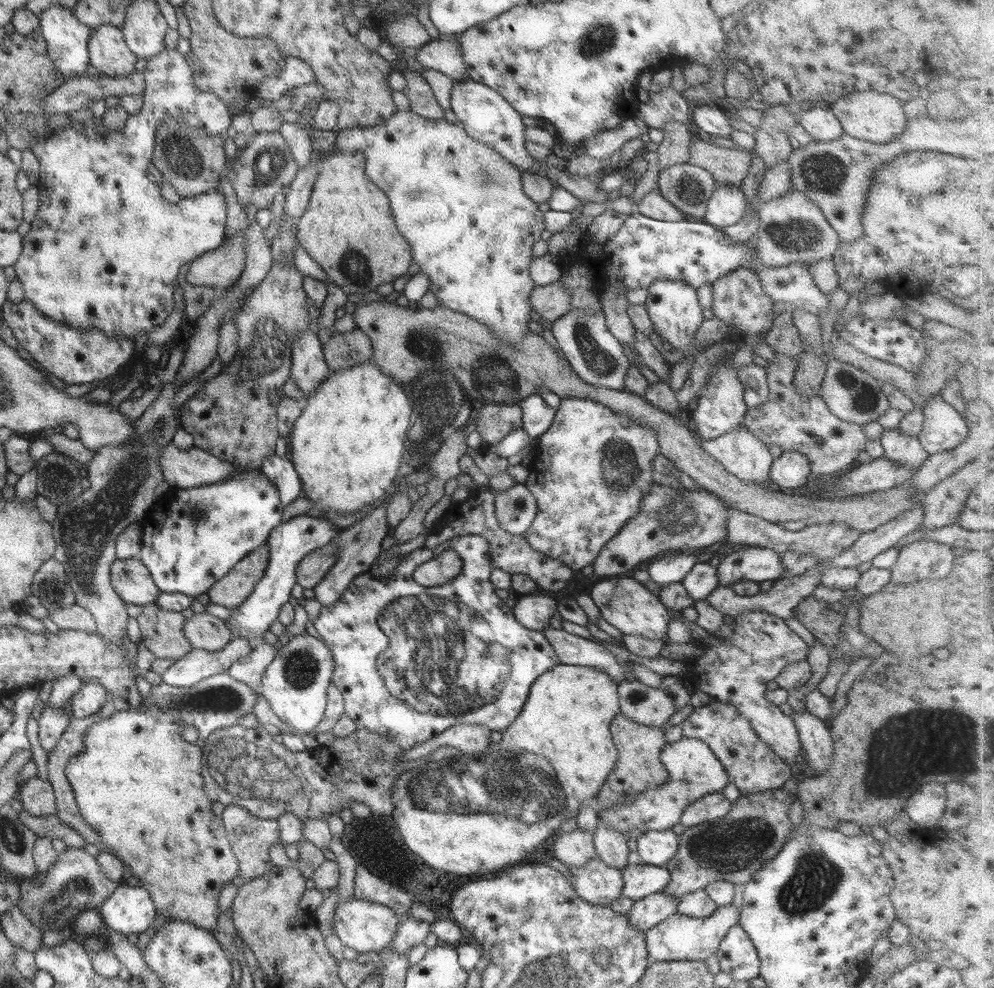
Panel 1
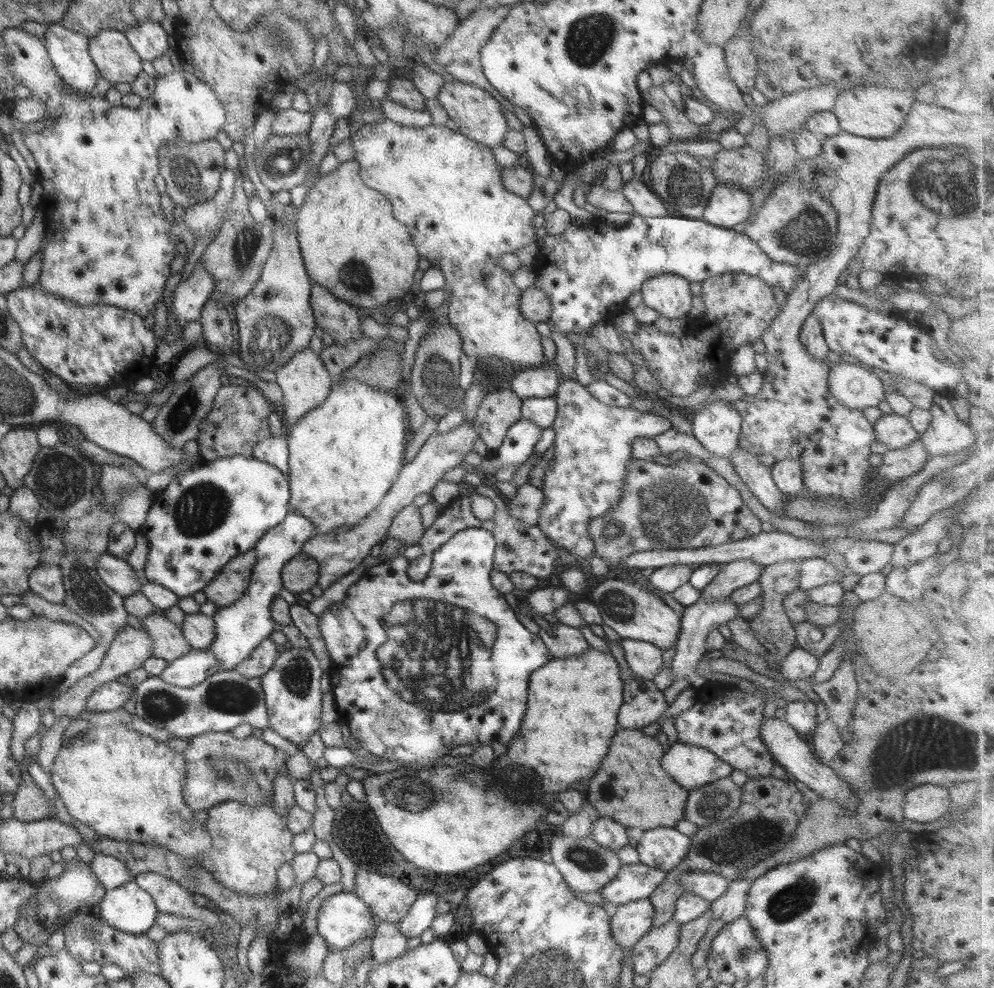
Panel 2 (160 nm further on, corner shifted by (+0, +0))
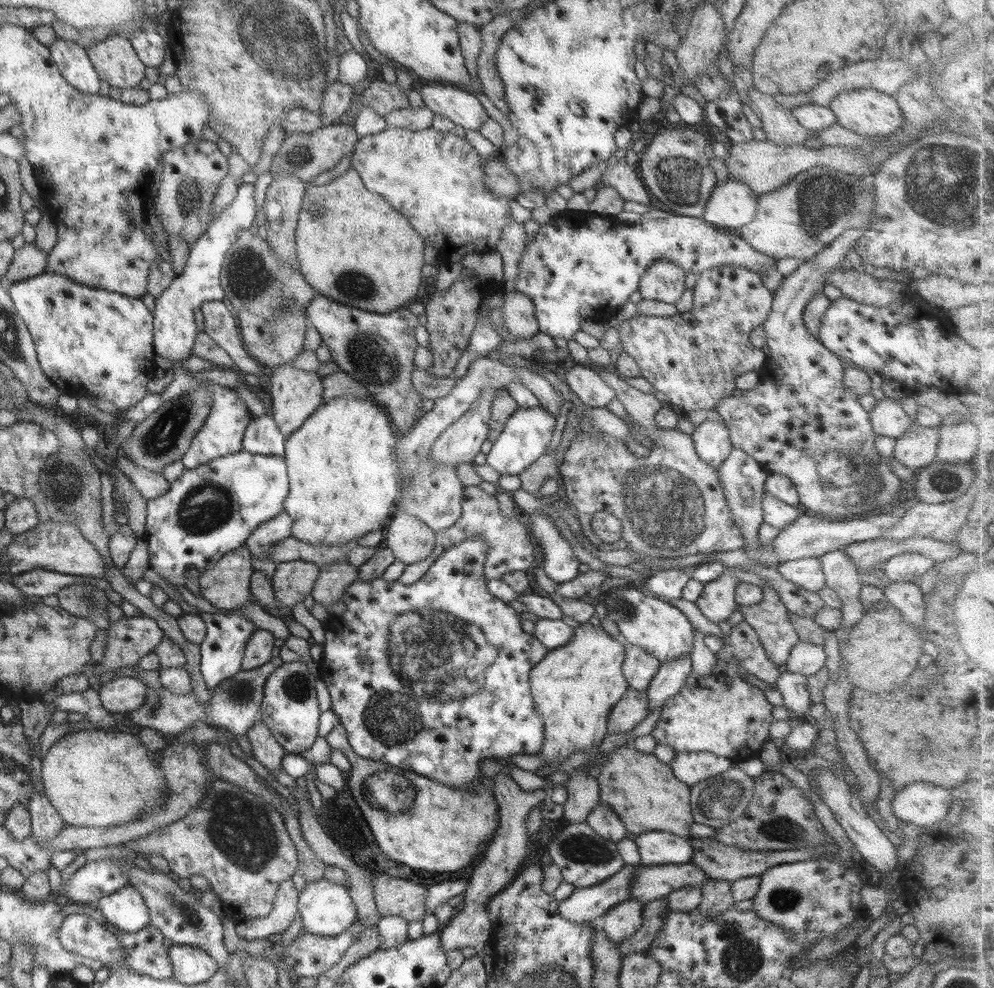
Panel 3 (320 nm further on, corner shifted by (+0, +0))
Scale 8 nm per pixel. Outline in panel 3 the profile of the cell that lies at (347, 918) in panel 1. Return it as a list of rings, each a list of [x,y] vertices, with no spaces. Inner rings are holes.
[[[321,879],[318,882],[312,882],[310,886],[306,886],[302,892],[299,892],[298,898],[297,912],[300,913],[306,933],[336,936],[357,924],[356,905],[354,905],[349,891],[343,885]]]

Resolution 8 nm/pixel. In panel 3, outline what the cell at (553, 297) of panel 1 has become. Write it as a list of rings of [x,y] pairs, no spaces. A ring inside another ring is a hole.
[[[518,291],[504,293],[501,316],[513,340],[529,339],[539,332],[539,324],[534,314],[534,303],[528,296]]]

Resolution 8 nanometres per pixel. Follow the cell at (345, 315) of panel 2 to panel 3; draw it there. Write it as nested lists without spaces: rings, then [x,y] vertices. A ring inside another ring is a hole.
[[[319,293],[307,306],[305,314],[321,334],[323,343],[330,349],[331,360],[338,365],[338,369],[346,373],[348,377],[352,377],[354,381],[364,385],[364,389],[368,391],[367,398],[372,399],[386,410],[398,437],[408,433],[410,427],[416,425],[416,419],[420,415],[424,400],[419,395],[418,390],[414,388],[411,380],[411,374],[416,370],[414,353],[419,345],[414,334],[414,328],[419,324],[418,316],[415,316],[407,306],[402,306],[397,311],[389,313],[368,312],[361,308],[340,304],[338,301]]]

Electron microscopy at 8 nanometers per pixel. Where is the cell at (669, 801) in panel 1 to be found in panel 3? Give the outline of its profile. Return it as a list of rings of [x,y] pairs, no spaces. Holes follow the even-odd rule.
[[[680,752],[676,753],[670,768],[678,780],[692,787],[701,780],[721,776],[734,765],[731,759],[711,752]]]

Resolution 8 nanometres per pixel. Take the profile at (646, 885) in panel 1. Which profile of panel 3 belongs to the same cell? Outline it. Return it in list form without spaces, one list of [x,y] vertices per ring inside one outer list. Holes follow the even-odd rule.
[[[625,865],[608,880],[590,888],[576,888],[566,900],[559,902],[558,913],[566,921],[576,924],[594,923],[616,904],[632,900],[630,882],[638,866]]]

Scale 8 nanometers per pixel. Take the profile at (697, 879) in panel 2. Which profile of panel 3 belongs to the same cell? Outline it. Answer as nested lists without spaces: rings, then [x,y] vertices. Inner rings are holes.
[[[691,863],[650,867],[638,865],[636,876],[630,882],[630,895],[641,904],[648,904],[680,888],[702,890],[709,880],[704,872]]]

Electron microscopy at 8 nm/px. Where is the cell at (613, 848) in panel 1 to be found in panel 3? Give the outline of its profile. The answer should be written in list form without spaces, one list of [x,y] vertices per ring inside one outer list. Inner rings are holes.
[[[598,803],[585,820],[602,838],[618,843],[626,839],[626,827],[620,817],[606,803]]]

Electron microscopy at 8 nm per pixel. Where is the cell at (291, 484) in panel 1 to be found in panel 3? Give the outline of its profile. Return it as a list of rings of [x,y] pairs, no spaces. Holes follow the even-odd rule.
[[[264,413],[254,417],[244,432],[242,447],[246,452],[261,455],[285,455],[287,438],[280,433],[273,416]]]

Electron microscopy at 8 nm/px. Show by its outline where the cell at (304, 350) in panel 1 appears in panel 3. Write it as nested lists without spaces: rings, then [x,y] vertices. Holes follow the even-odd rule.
[[[290,363],[280,366],[272,373],[271,377],[270,396],[272,397],[273,420],[278,425],[280,433],[288,438],[294,432],[297,432],[309,416],[324,404],[324,399],[322,399],[324,394],[323,378],[318,372],[298,370]]]

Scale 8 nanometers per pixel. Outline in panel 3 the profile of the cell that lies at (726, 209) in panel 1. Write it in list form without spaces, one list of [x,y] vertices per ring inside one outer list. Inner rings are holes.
[[[729,178],[714,187],[701,218],[714,227],[738,230],[754,220],[758,199],[745,182]]]

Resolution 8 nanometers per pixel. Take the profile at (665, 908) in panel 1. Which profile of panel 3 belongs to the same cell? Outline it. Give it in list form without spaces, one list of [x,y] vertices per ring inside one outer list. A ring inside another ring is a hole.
[[[635,899],[616,904],[600,917],[594,926],[603,930],[613,943],[621,943],[642,926],[643,906],[644,904]]]

